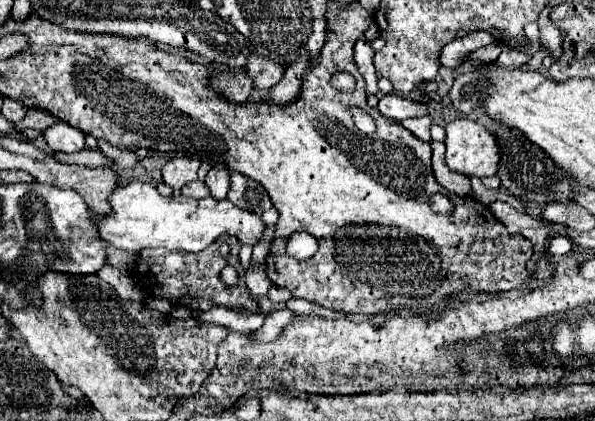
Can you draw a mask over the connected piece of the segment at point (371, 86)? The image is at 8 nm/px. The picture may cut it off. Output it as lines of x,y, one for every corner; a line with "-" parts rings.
360,38
354,46
354,64
366,80
366,94
368,96
378,92
378,78
376,78
376,68
372,64
372,58
374,58
374,50
370,48
370,44
364,38

